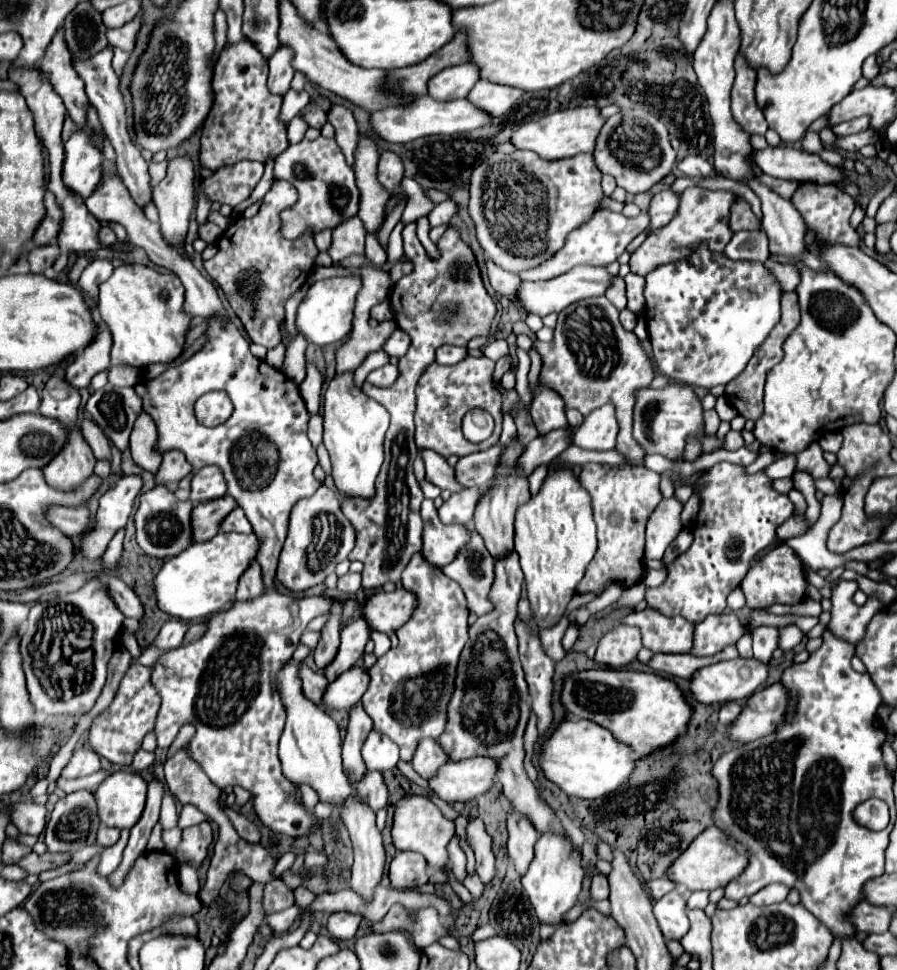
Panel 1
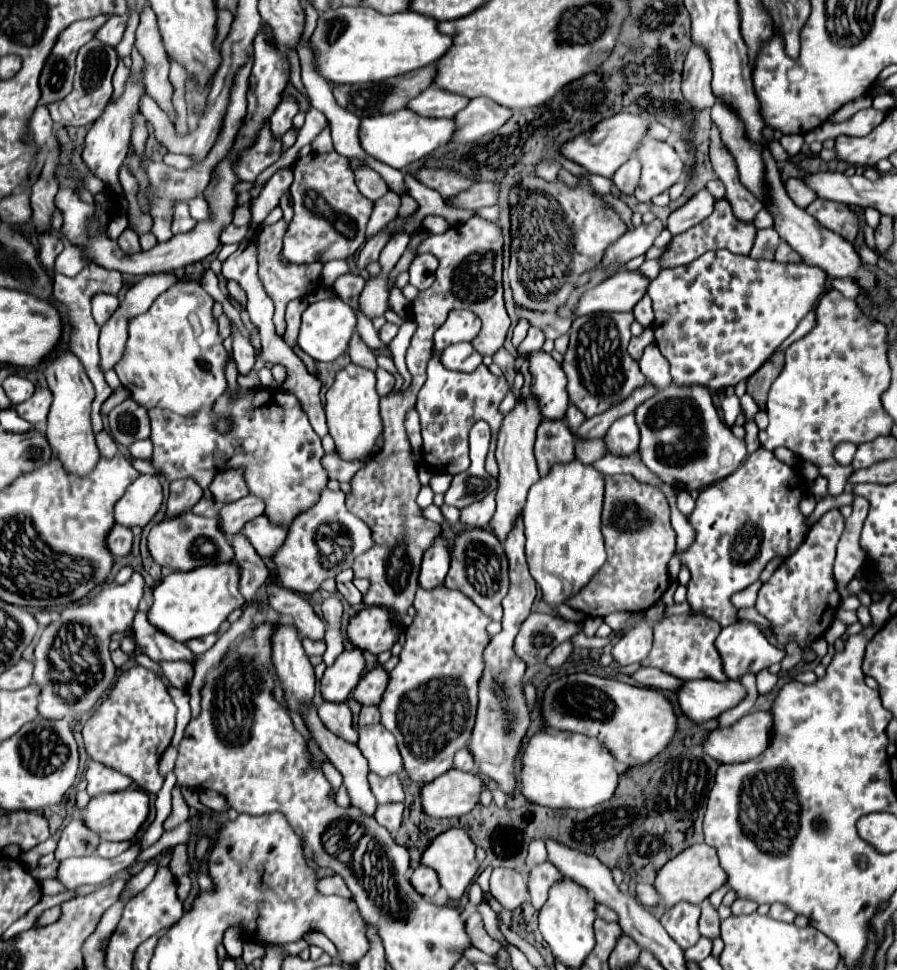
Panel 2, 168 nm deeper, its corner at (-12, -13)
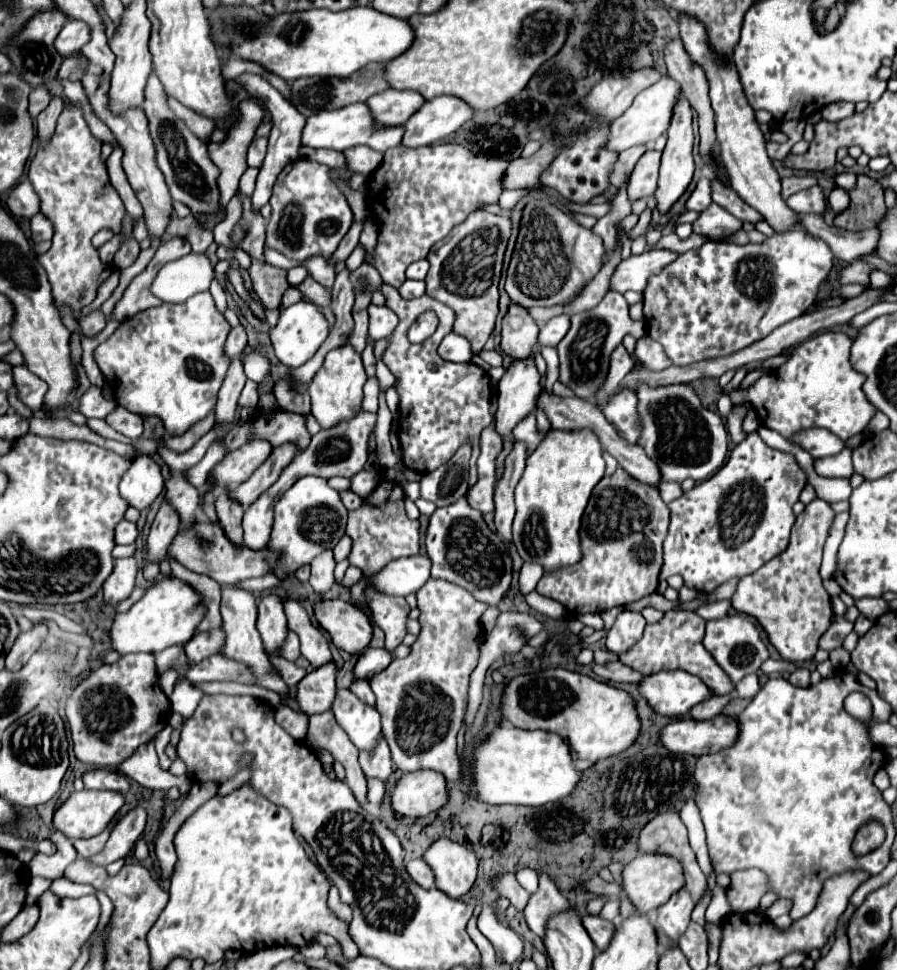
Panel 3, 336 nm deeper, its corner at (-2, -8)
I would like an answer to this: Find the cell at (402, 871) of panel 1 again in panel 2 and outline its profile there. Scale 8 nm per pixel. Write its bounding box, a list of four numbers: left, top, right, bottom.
[411,864,441,898]

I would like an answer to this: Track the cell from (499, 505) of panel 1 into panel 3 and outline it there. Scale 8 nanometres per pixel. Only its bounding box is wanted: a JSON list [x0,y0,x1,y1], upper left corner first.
[495,359,541,479]

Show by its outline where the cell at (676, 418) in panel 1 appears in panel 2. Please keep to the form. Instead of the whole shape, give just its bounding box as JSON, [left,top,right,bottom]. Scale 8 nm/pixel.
[635,384,747,490]

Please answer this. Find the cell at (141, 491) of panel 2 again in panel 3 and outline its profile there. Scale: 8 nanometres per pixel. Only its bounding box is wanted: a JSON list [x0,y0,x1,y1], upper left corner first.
[119,455,165,511]

